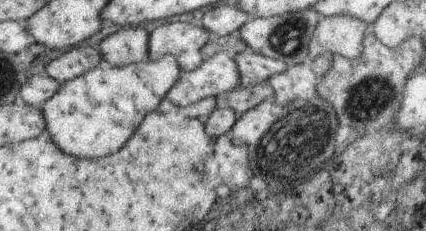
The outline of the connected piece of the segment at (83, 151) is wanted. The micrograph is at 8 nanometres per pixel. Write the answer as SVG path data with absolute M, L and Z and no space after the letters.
M173 55L121 67L112 67L103 60L97 67L61 85L43 105L41 110L47 121L47 131L61 151L75 157L99 159L117 153L143 117L159 107L182 71Z

